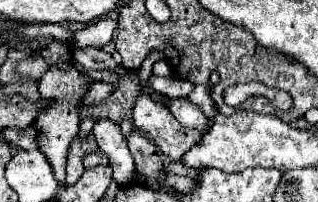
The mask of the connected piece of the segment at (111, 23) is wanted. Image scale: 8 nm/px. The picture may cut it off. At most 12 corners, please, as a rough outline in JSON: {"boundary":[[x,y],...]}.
{"boundary":[[106,18],[76,32],[76,46],[102,48],[116,20]]}

